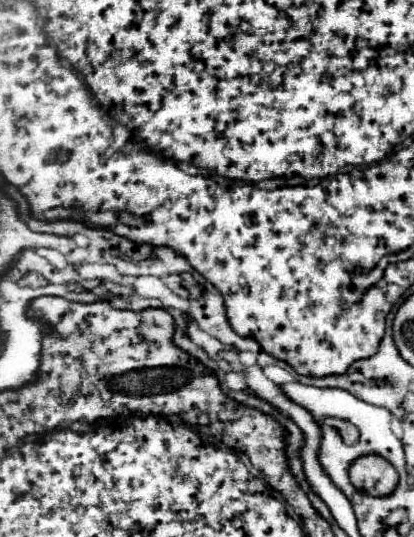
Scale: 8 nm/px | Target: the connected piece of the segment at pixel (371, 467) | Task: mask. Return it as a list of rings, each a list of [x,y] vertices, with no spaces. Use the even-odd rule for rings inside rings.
[[[366,454],[364,458],[356,458],[348,474],[352,486],[370,496],[386,496],[398,484],[398,472],[386,458],[380,458],[378,454]]]

